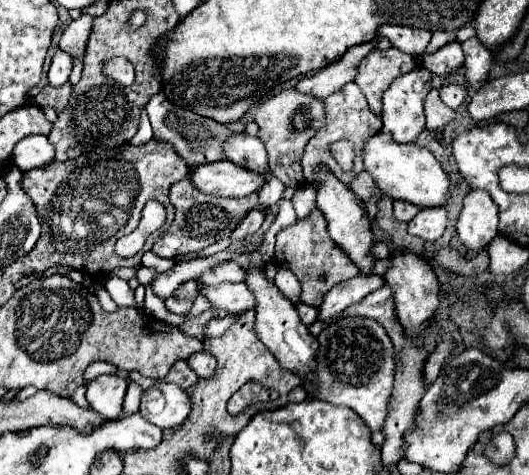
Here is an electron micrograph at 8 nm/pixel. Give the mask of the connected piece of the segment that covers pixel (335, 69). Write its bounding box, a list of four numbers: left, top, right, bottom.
[294,42,376,100]

